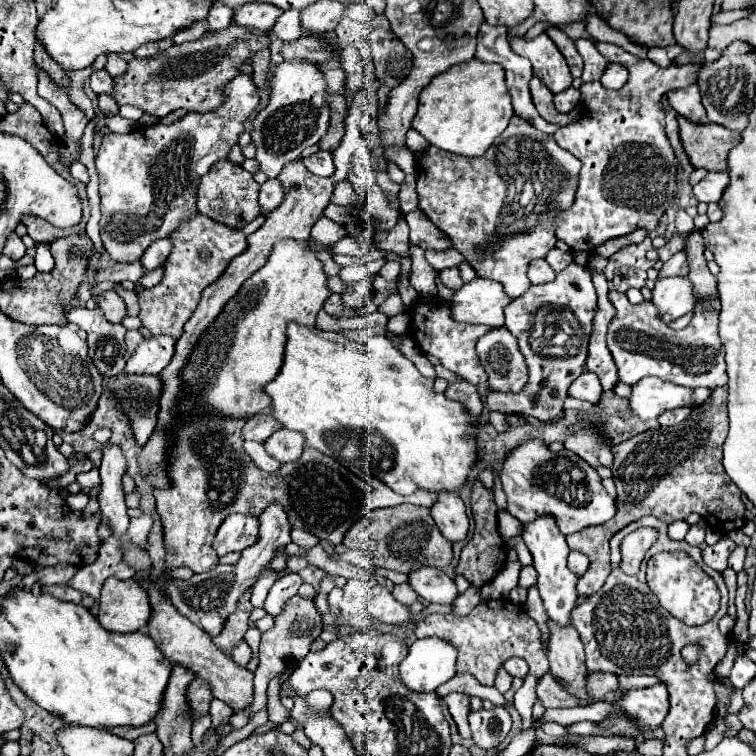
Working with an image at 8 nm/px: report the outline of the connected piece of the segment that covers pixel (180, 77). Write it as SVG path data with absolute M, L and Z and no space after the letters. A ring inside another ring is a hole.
M232 24L226 30L206 32L196 42L172 46L170 50L160 52L152 58L132 58L128 62L126 74L114 78L114 100L118 106L134 104L158 118L164 118L176 108L184 108L188 112L216 110L226 100L224 88L230 80L234 80L236 74L240 74L240 66L250 62L256 52L270 48L270 42L272 40L268 32Z

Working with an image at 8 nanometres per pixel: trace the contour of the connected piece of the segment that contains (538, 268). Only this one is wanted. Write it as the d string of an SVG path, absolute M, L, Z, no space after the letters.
M536 258L528 264L528 278L532 284L540 284L540 282L550 282L554 278L554 270L552 266L544 260L544 258Z

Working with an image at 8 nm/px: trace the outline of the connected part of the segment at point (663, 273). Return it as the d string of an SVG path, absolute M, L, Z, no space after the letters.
M684 252L674 254L668 262L664 262L664 266L658 272L658 280L662 278L674 278L674 276L686 276L688 274L688 262Z

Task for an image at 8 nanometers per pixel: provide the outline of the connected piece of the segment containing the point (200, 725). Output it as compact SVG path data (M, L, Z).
M204 716L204 718L200 718L200 722L192 724L192 742L194 742L194 746L202 744L202 738L204 738L204 734L206 734L206 730L210 726L212 726L210 724L210 716Z

